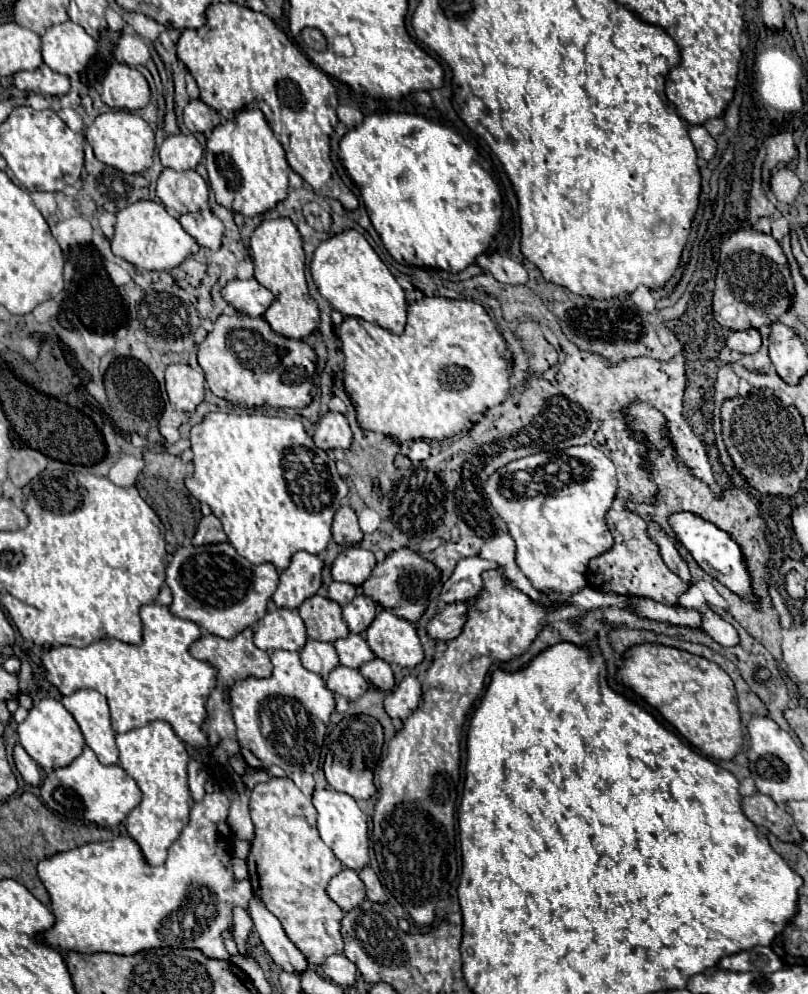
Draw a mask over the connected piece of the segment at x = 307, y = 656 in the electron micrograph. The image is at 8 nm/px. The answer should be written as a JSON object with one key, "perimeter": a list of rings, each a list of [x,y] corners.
{"perimeter":[[[307,640],[307,644],[299,652],[299,656],[301,656],[301,662],[303,662],[303,666],[307,670],[311,670],[311,672],[315,672],[315,674],[319,674],[323,678],[339,664],[335,648],[329,642]]]}

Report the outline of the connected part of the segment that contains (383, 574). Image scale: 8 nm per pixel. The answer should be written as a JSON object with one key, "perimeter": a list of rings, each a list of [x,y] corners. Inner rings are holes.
{"perimeter":[[[395,550],[391,552],[383,562],[379,562],[373,572],[371,572],[371,578],[365,580],[361,584],[363,588],[363,594],[365,596],[371,596],[375,602],[381,600],[381,602],[387,602],[387,608],[393,610],[393,614],[397,614],[399,618],[403,620],[409,620],[409,622],[417,622],[419,616],[423,614],[425,606],[427,606],[427,598],[429,598],[429,592],[433,588],[433,584],[439,580],[439,570],[427,562],[425,558],[421,558],[419,554],[415,554],[413,550]],[[409,582],[409,596],[405,596],[405,584]],[[381,592],[385,596],[391,596],[395,594],[395,598],[381,598]]]}

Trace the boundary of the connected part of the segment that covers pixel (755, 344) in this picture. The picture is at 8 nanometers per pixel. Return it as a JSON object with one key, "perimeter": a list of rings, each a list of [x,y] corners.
{"perimeter":[[[755,328],[745,332],[731,332],[727,336],[727,346],[739,354],[755,354],[761,346],[761,334]]]}

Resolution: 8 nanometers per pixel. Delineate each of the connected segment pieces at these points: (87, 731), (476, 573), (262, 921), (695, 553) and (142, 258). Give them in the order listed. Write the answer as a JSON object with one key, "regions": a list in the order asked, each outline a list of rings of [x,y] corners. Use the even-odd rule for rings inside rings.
{"regions":[[[[79,690],[71,696],[63,696],[61,704],[77,720],[87,746],[97,754],[99,762],[105,766],[117,764],[119,748],[109,722],[107,700],[97,690]]],[[[471,556],[471,558],[463,558],[457,562],[453,574],[449,576],[449,580],[443,584],[443,590],[439,594],[439,600],[445,604],[453,604],[453,602],[467,602],[473,600],[479,590],[483,588],[483,578],[481,574],[485,570],[491,568],[499,568],[499,564]]],[[[257,896],[251,898],[247,910],[249,910],[249,914],[255,922],[255,930],[259,932],[259,938],[261,938],[263,946],[267,948],[269,956],[273,958],[273,962],[277,966],[281,966],[285,972],[301,974],[303,970],[307,970],[307,960],[303,958],[301,950],[287,938],[279,918],[273,916]]],[[[681,510],[681,512],[671,512],[667,516],[669,520],[669,526],[673,528],[675,536],[679,538],[679,542],[687,548],[687,552],[693,556],[693,560],[711,576],[715,578],[717,582],[721,582],[723,586],[727,586],[733,594],[737,594],[739,598],[759,606],[761,600],[759,596],[755,594],[753,586],[751,586],[751,574],[749,574],[749,568],[747,568],[747,560],[743,556],[743,550],[741,546],[731,538],[729,532],[725,532],[723,528],[719,528],[715,522],[703,518],[701,514],[695,514],[695,512],[687,512],[687,510]]],[[[139,200],[117,212],[111,250],[115,256],[125,258],[137,268],[147,268],[147,270],[177,268],[191,254],[193,244],[195,240],[181,228],[181,224],[173,216],[169,216],[163,204],[151,200]]]]}

